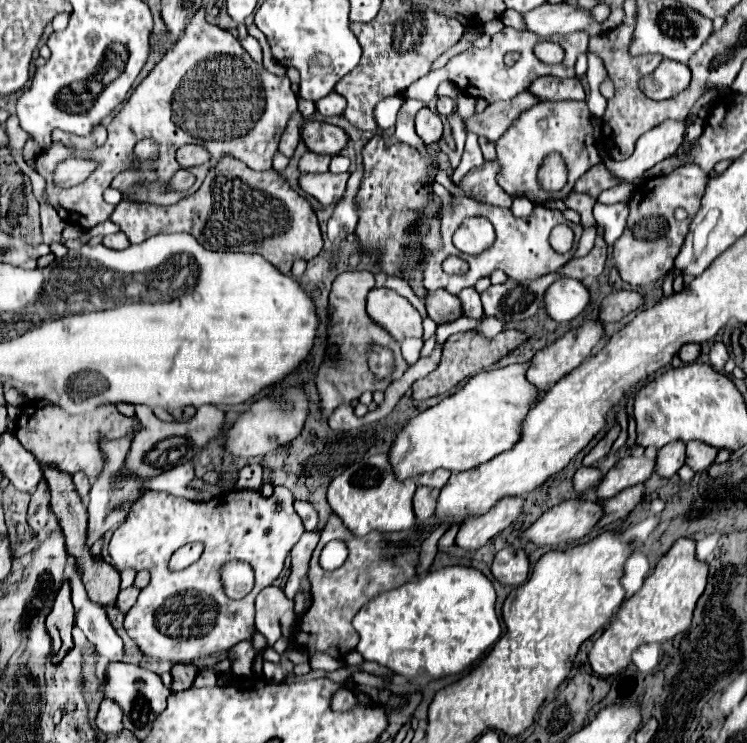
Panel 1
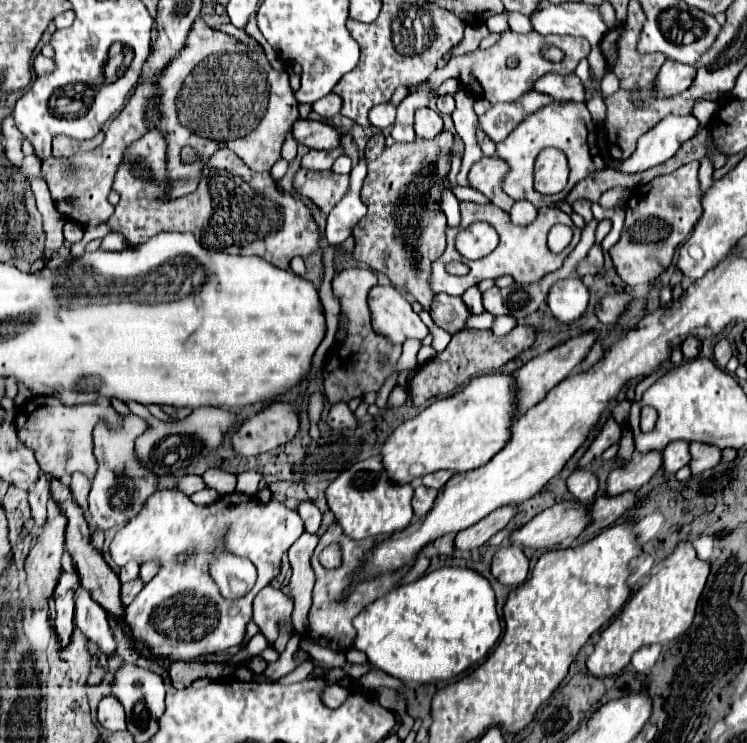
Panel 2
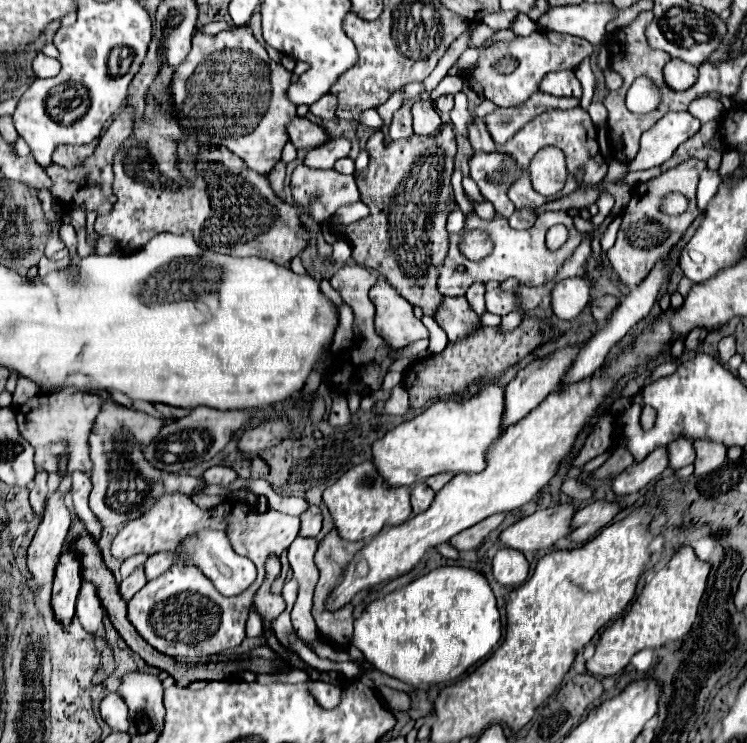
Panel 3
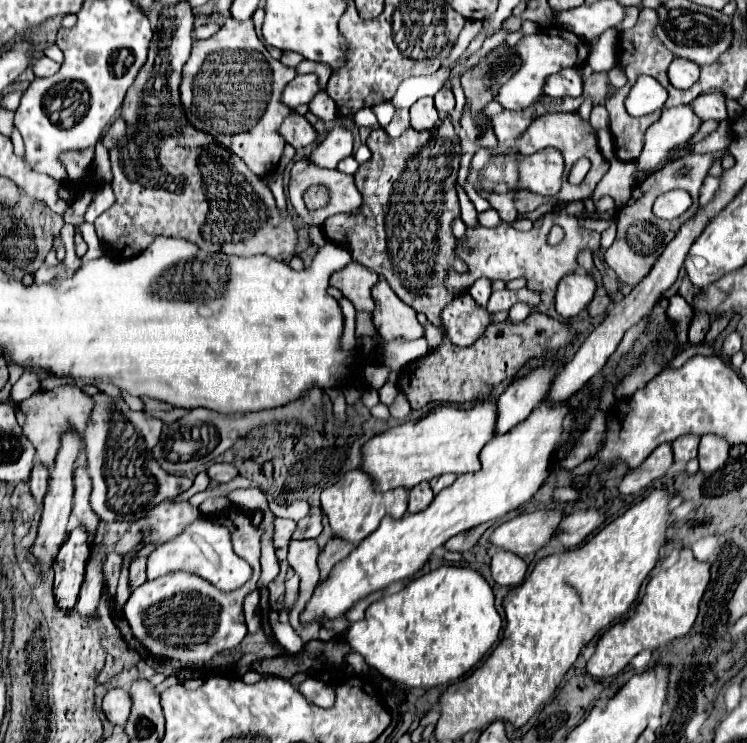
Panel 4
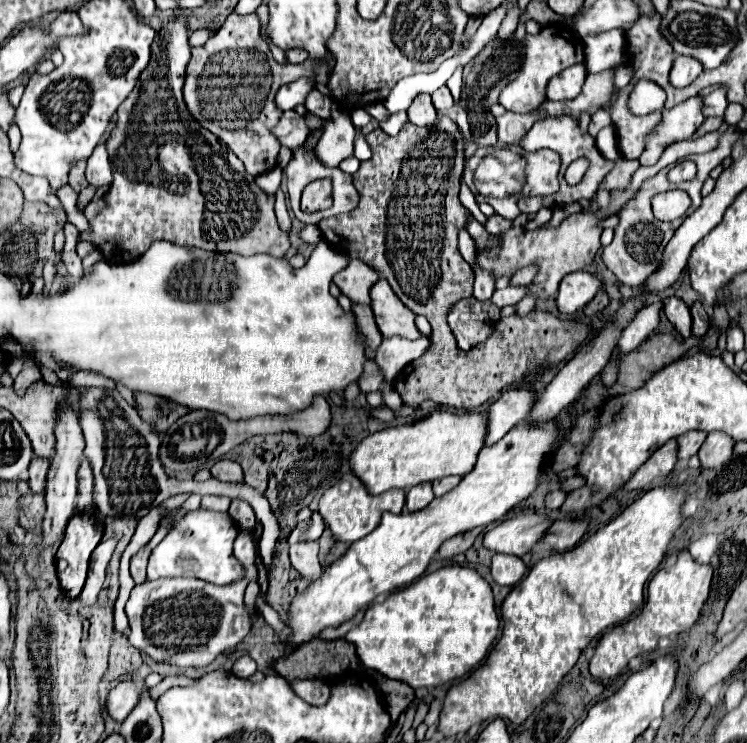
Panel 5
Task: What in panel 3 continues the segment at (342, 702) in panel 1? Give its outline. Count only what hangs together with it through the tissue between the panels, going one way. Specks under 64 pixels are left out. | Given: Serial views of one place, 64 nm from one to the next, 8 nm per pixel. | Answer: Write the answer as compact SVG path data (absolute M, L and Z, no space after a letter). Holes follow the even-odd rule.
M310 682L310 694L322 708L336 708L342 698L342 688L328 682Z

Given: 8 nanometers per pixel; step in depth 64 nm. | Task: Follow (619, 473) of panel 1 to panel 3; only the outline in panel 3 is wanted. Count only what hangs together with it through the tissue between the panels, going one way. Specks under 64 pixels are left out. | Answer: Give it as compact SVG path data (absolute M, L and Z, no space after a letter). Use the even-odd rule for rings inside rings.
M656 448L642 462L632 464L628 470L616 474L612 480L612 492L618 496L638 492L650 480L654 480L658 474L662 474L662 470L666 470L666 468L668 468L666 448Z

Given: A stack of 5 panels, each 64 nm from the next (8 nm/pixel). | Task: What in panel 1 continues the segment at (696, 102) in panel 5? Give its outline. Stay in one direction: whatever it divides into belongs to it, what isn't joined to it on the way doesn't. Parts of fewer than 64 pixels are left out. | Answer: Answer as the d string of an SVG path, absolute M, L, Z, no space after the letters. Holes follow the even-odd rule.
M666 120L650 132L642 134L636 142L636 150L626 160L608 160L608 170L622 180L624 184L640 184L644 174L654 168L658 162L666 160L682 142L682 136L688 128L690 120L674 122Z

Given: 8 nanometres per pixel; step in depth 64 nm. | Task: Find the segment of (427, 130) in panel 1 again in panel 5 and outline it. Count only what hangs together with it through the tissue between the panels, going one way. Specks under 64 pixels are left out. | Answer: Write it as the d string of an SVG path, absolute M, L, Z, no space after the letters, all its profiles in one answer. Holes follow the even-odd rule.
M428 94L416 96L412 106L408 108L410 124L414 126L432 126L436 122L436 108L432 106L432 100Z

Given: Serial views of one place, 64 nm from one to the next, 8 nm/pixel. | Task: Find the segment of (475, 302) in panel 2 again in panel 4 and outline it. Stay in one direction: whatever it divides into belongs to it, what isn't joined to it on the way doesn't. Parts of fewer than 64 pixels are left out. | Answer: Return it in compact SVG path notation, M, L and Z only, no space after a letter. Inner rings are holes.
M486 278L482 280L478 280L478 282L474 282L474 286L470 286L470 290L468 290L468 294L474 298L474 302L478 304L478 306L486 306L486 302L488 302L488 298L490 298L490 292L492 292L492 288L490 288L490 282L486 282Z

